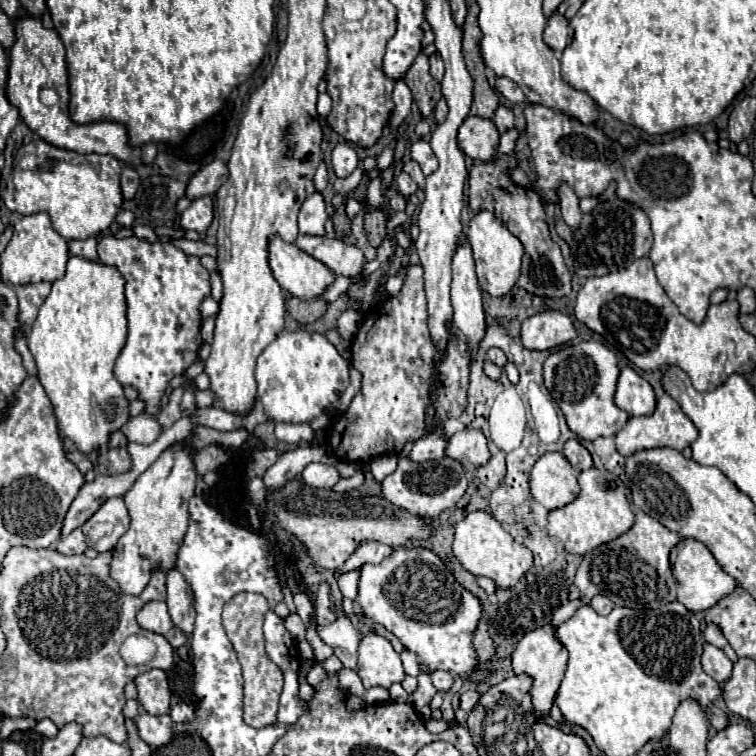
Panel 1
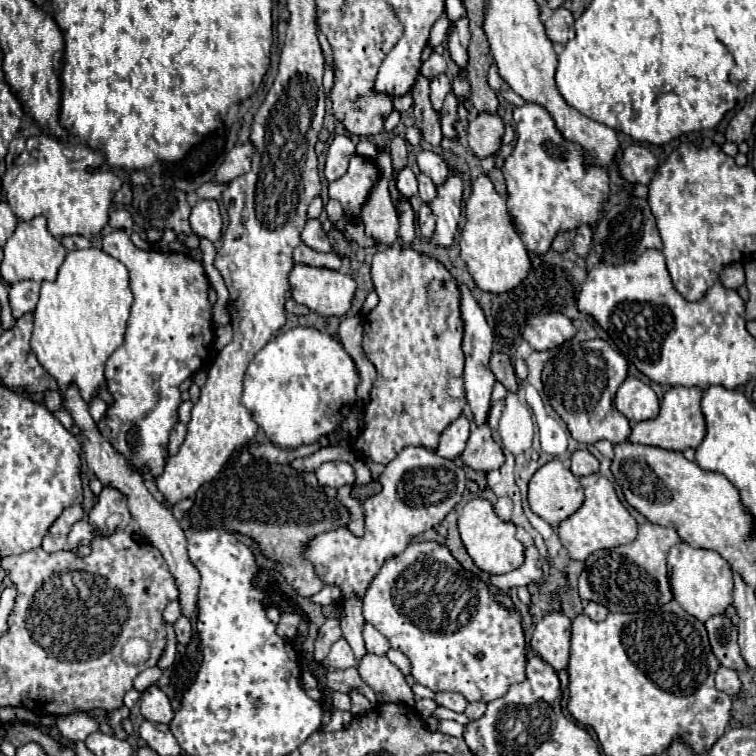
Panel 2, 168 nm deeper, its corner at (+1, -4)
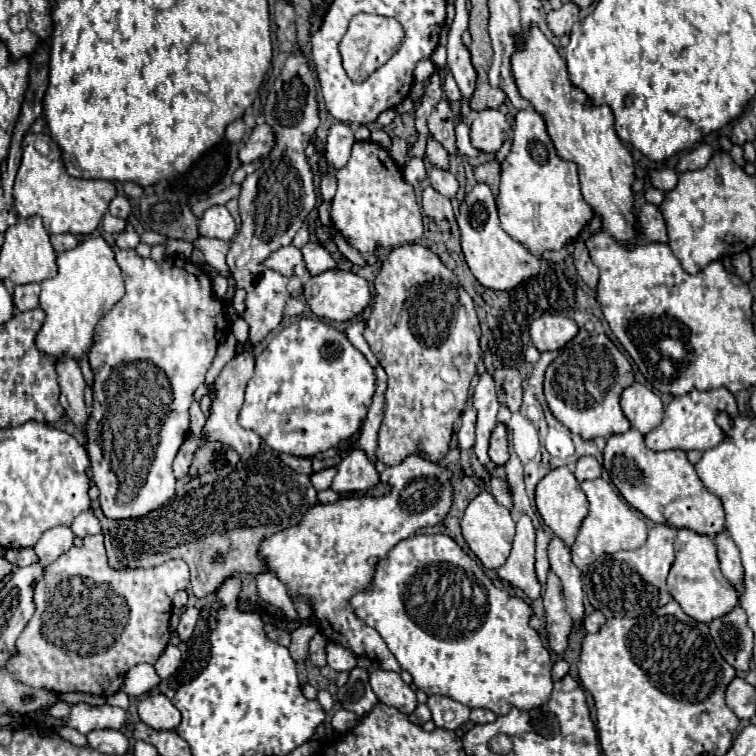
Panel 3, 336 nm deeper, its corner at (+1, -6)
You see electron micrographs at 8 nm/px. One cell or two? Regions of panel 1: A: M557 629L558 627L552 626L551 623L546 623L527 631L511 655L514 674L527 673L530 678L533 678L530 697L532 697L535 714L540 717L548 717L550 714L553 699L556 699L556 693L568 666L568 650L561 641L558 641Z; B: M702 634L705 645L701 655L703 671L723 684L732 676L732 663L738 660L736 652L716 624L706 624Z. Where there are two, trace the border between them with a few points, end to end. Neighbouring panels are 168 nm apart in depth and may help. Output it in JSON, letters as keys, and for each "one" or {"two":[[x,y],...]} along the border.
{"A":"one","B":{"two":[[706,643],[715,645],[732,662]]}}

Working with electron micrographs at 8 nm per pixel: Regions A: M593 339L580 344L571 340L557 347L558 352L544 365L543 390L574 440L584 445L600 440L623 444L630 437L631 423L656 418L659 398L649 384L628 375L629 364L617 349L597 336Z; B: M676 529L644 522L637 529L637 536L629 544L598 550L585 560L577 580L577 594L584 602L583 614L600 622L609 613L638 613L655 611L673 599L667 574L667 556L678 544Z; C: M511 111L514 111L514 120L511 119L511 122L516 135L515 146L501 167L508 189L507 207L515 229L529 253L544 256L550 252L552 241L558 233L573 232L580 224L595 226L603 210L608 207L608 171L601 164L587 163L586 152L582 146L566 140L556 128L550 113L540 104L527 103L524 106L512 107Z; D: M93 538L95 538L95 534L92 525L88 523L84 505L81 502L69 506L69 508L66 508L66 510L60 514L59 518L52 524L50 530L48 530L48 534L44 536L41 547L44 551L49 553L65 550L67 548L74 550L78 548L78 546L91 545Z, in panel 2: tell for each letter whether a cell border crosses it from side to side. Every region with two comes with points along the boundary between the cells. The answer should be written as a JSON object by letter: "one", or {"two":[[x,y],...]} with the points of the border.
{"A":{"two":[[628,375],[615,391],[613,402],[614,406],[630,423]]},"B":{"two":[[584,602],[587,600],[597,601],[609,612]]},"C":"one","D":{"two":[[85,517],[80,519],[67,533],[66,544],[68,547]]}}

